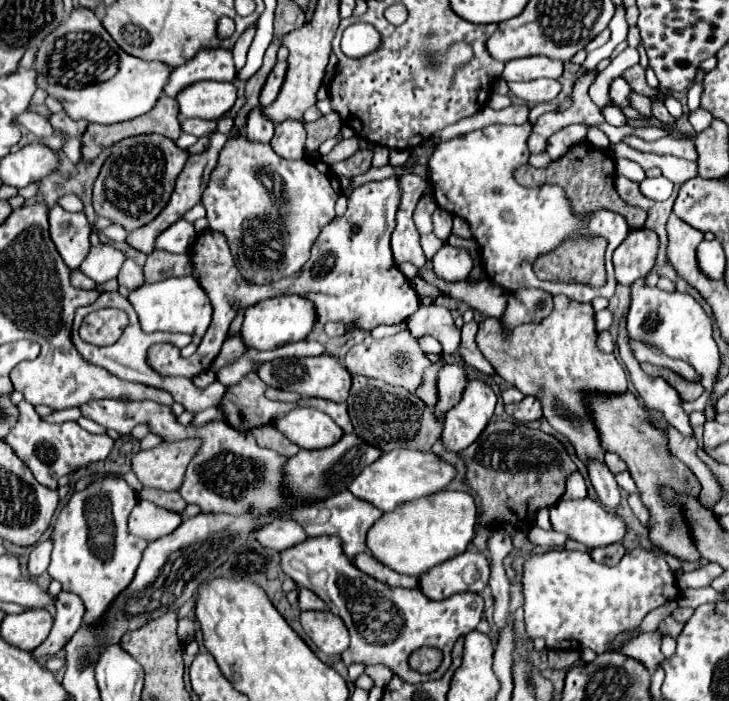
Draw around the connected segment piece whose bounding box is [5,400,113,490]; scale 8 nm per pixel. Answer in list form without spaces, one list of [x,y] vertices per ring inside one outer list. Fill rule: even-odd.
[[[27,400],[19,402],[19,412],[21,412],[19,424],[15,424],[15,428],[7,434],[5,442],[27,464],[27,468],[33,472],[35,480],[39,484],[43,484],[45,488],[57,490],[57,480],[61,476],[69,476],[83,466],[105,460],[113,448],[113,440],[107,434],[103,434],[103,436],[89,434],[77,422],[61,422],[61,424],[45,422],[35,412],[35,406],[29,404]]]

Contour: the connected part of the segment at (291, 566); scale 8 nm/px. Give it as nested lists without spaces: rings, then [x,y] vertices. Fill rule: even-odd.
[[[335,536],[307,538],[305,542],[281,550],[281,568],[299,588],[315,592],[333,614],[343,618],[351,634],[351,646],[343,652],[343,662],[347,666],[351,662],[387,664],[409,684],[439,680],[451,666],[455,640],[475,630],[483,612],[483,598],[475,592],[459,592],[447,600],[429,600],[417,588],[389,588],[387,584],[377,582],[375,578],[359,572],[351,560],[343,556],[339,538]],[[423,646],[439,648],[443,652],[441,666],[431,674],[411,670],[407,664],[409,654]]]

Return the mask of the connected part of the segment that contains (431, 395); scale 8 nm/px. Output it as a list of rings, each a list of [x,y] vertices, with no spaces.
[[[441,356],[441,360],[439,362],[435,362],[435,364],[431,364],[427,370],[425,370],[425,374],[423,374],[423,382],[421,382],[421,386],[415,390],[415,394],[427,404],[427,406],[435,406],[437,404],[437,400],[439,400],[439,394],[437,394],[437,374],[439,374],[439,370],[445,366],[445,360],[443,360],[443,356]]]

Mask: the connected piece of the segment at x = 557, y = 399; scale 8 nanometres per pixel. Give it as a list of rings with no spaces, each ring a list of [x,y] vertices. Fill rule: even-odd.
[[[563,294],[553,298],[553,312],[539,324],[527,324],[521,328],[513,328],[511,332],[505,332],[499,328],[499,320],[485,318],[479,324],[477,332],[477,346],[483,352],[483,356],[495,366],[497,374],[507,380],[511,386],[519,388],[523,394],[531,394],[541,400],[543,404],[543,416],[545,420],[561,434],[569,438],[569,442],[575,446],[577,456],[581,462],[587,464],[587,460],[599,460],[605,462],[607,450],[601,444],[601,434],[595,426],[595,420],[591,416],[589,408],[589,396],[591,394],[603,394],[603,396],[619,396],[627,392],[627,374],[623,364],[613,354],[603,354],[597,344],[597,330],[595,330],[595,312],[591,304],[575,302]]]

